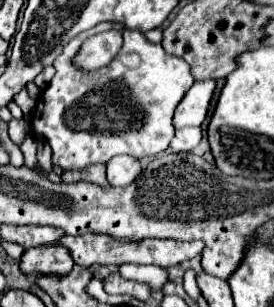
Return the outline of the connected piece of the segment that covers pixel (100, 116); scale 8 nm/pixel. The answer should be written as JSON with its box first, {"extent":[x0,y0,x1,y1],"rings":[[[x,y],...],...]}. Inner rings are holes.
{"extent":[32,23,194,169],"rings":[[[100,23],[76,35],[54,61],[56,75],[38,97],[32,119],[32,131],[44,137],[52,147],[52,163],[62,169],[84,169],[92,163],[108,163],[114,155],[132,155],[136,159],[166,151],[174,137],[174,109],[194,85],[190,65],[168,55],[162,45],[150,43],[144,33],[124,29],[120,23]],[[118,29],[124,45],[120,53],[96,71],[76,67],[74,57],[82,43],[96,33]],[[138,121],[138,129],[132,129]]]}

